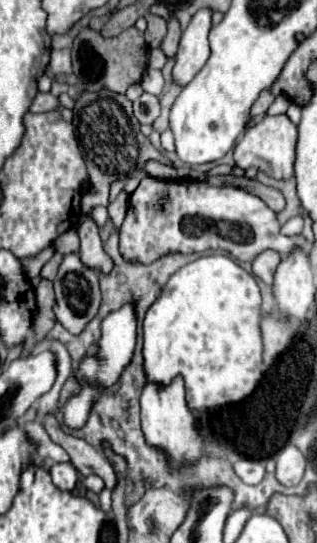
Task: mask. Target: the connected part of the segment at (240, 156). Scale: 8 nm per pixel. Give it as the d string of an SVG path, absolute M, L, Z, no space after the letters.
M265 115L259 123L251 125L243 139L235 145L235 165L241 167L243 171L249 167L255 167L269 177L275 179L291 179L295 175L295 147L297 147L297 127L289 121L287 115L277 115L269 117Z

